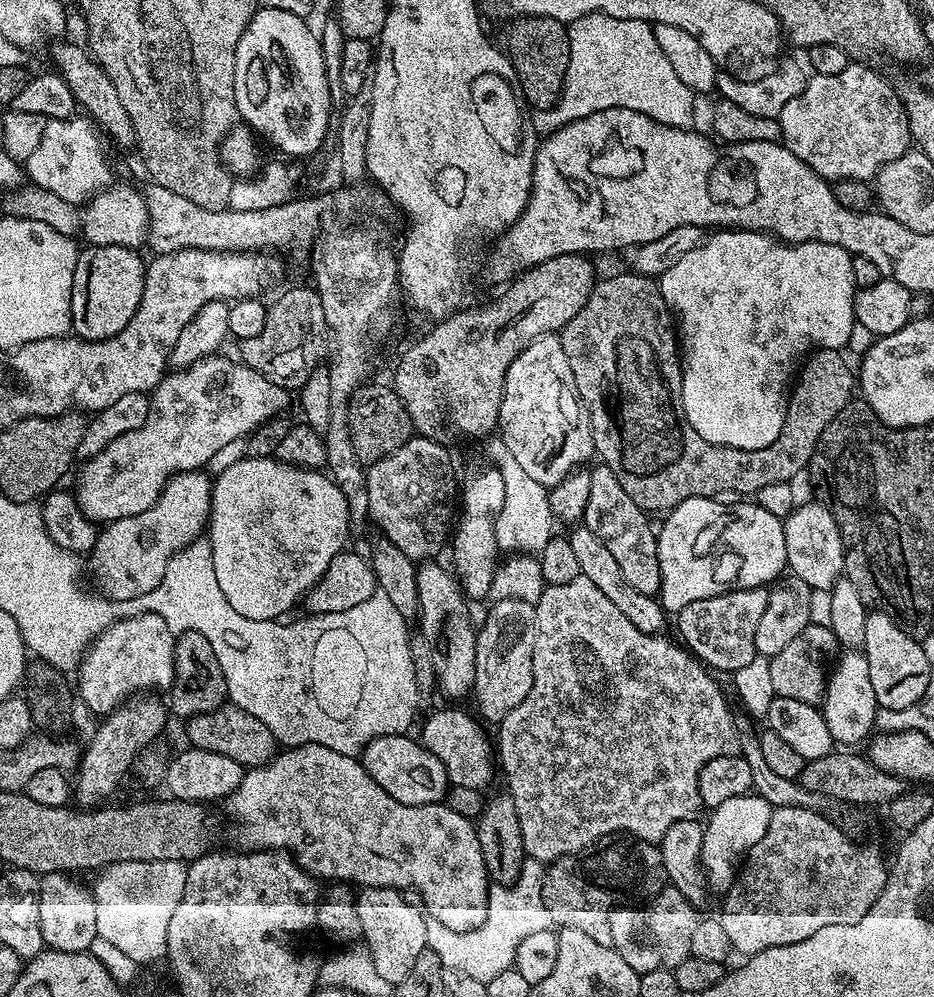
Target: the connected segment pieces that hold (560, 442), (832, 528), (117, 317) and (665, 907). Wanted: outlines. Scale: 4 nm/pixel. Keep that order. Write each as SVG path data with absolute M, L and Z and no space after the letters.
M559 335L538 337L514 358L514 362L510 362L498 414L498 438L506 450L514 454L518 466L522 466L522 470L526 470L534 482L546 489L553 488L562 482L562 478L566 478L566 474L587 465L588 459L593 459L592 423L588 420L588 410L576 389L574 370L570 370L570 362L566 362L566 350L562 350Z
M813 502L800 507L793 507L789 516L783 517L784 533L786 534L786 558L791 575L797 576L806 586L831 589L837 580L844 576L844 550L845 546L840 537L838 526L830 514L830 510L819 502Z
M93 244L85 249L77 255L72 275L71 331L81 340L109 340L134 318L134 310L142 302L146 260L137 249L126 246Z
M665 886L659 896L637 904L640 904L637 908L613 908L610 914L612 947L622 954L622 958L626 958L626 966L641 974L650 970L677 968L687 956L692 955L690 941L698 919L697 909L678 889L671 886Z

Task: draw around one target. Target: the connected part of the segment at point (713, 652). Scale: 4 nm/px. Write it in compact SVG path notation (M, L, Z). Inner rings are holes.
M767 587L743 588L737 592L724 592L721 596L692 600L690 606L686 606L674 616L674 628L676 624L683 647L701 664L717 673L735 674L742 670L742 666L747 666L758 658L754 634L758 631L762 613L766 611L768 594Z

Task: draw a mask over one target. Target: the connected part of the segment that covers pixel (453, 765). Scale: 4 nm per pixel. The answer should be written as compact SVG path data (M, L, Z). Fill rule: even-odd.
M460 706L448 707L452 708L440 708L427 718L418 738L424 748L434 754L434 758L438 758L442 766L446 766L448 783L452 788L487 789L487 784L492 780L492 764L494 768L493 741L491 744L487 734L480 729L479 719L476 721L467 716Z

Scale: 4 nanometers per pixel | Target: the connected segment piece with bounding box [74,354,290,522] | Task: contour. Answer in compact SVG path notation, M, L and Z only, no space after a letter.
M213 354L194 362L189 368L169 371L160 379L160 385L150 393L148 405L150 414L138 430L114 438L106 450L87 457L84 464L75 473L76 488L74 495L80 503L80 509L97 522L107 522L118 518L130 518L150 510L162 494L168 481L179 472L194 472L203 469L223 448L231 446L235 440L243 441L248 433L254 431L269 416L278 416L288 404L289 389L278 386L258 374L252 368L227 360L224 354Z

